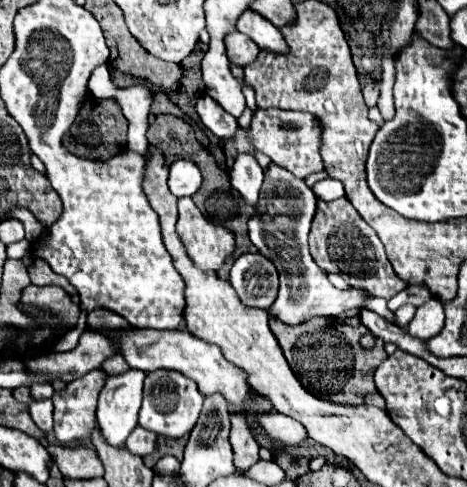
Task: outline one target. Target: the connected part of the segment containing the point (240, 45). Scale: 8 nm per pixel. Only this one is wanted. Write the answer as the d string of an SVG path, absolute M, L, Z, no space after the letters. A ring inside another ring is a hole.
M234 31L234 33L230 33L230 37L226 37L226 51L228 51L228 59L232 63L244 67L256 59L260 49L244 33Z

